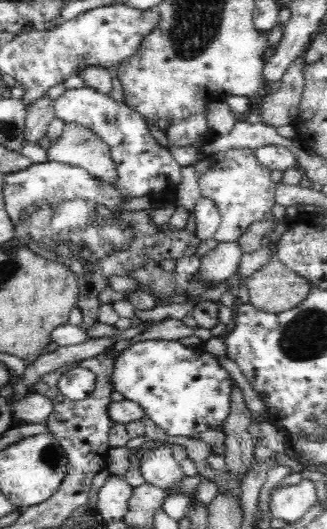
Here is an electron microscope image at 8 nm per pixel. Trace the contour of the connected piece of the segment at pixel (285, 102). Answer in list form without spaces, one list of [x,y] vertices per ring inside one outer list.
[[[306,47],[286,69],[281,79],[281,89],[265,96],[263,101],[259,102],[259,107],[254,110],[261,115],[263,123],[277,128],[293,123],[297,117],[304,83],[302,66],[307,63],[305,51]]]

